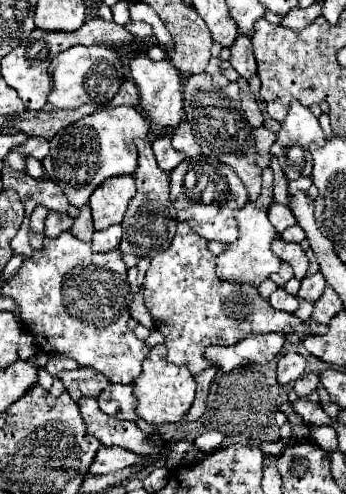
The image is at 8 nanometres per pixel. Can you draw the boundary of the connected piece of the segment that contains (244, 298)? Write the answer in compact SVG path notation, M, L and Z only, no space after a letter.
M179 223L173 243L167 251L157 253L151 259L151 267L145 273L143 281L143 299L145 307L151 313L155 327L165 335L165 345L169 349L167 359L175 365L185 365L193 375L199 375L207 367L213 367L211 361L205 359L205 349L209 345L235 345L245 339L249 333L283 333L283 335L311 335L311 329L297 319L293 313L275 311L269 299L259 295L255 285L243 281L223 281L215 275L215 255L207 249L207 241L191 231L189 225Z

